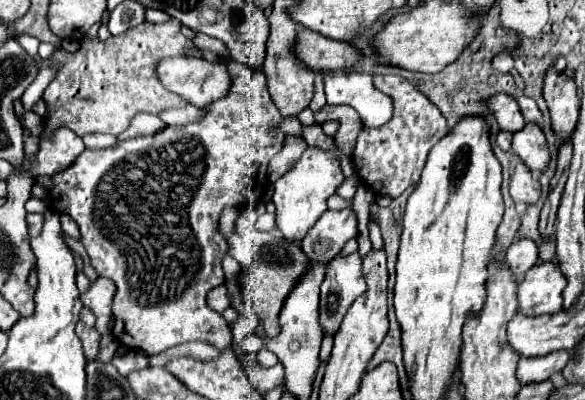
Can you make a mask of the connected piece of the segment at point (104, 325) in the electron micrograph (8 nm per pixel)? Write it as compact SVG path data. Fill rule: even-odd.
M110 278L96 280L86 294L80 296L82 304L90 308L96 316L96 330L100 334L110 334L110 318L112 318L112 298L116 294L116 284Z

